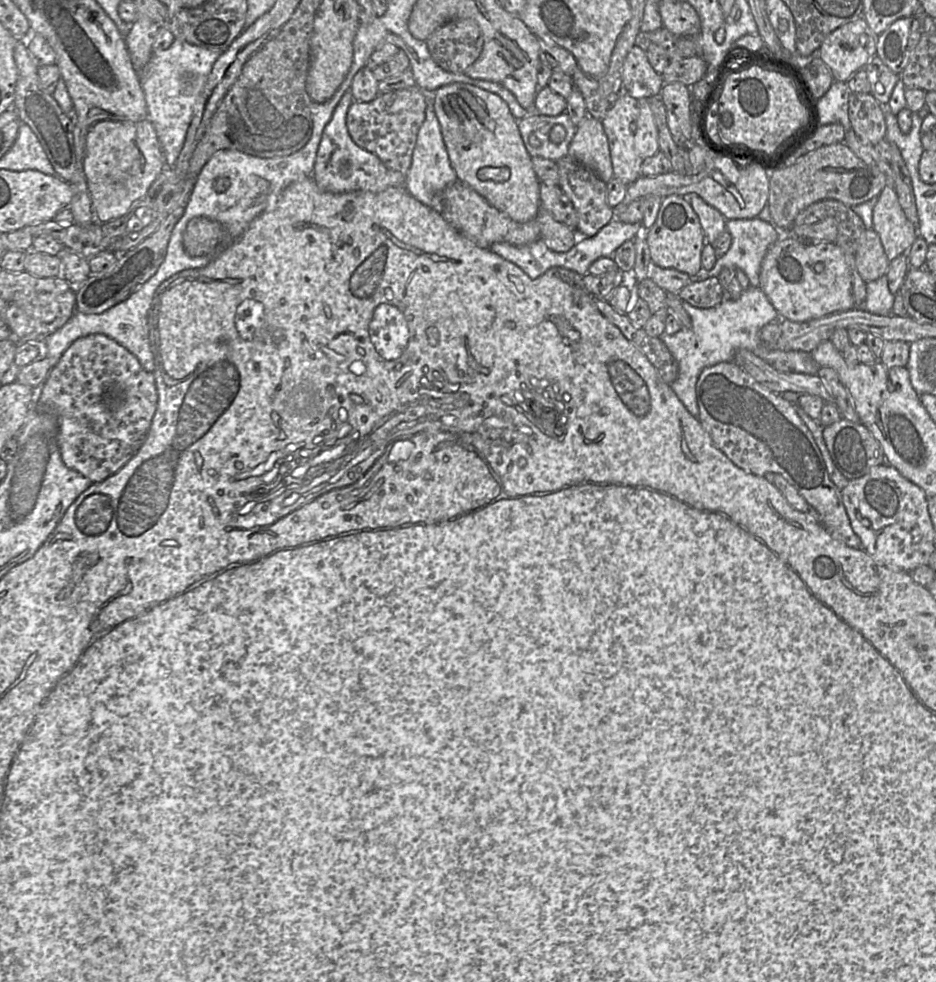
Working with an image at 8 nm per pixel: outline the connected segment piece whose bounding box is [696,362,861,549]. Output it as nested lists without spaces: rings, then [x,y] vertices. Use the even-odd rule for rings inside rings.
[[[721,362],[705,368],[696,385],[698,420],[713,445],[731,462],[756,476],[766,473],[782,475],[819,514],[819,523],[836,540],[854,549],[861,548],[861,540],[853,531],[842,501],[841,490],[831,481],[821,452],[812,433],[799,418],[795,404],[770,391],[733,362]]]

